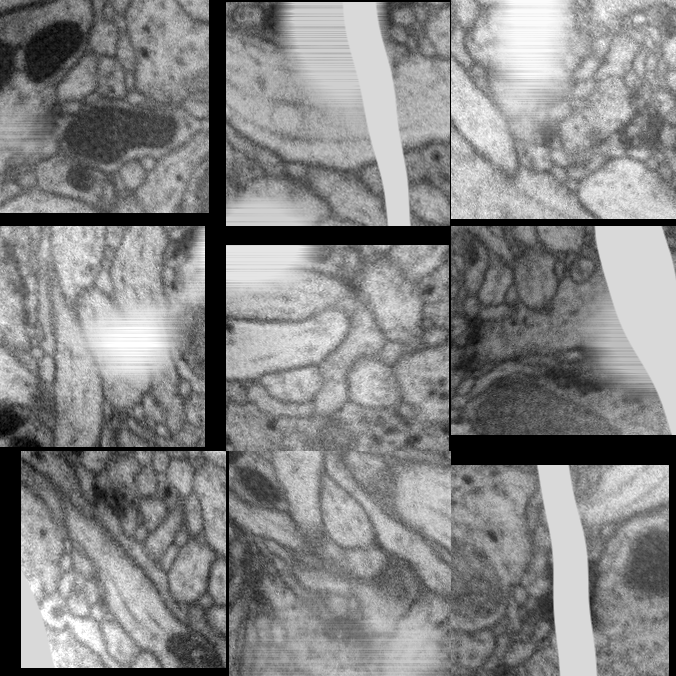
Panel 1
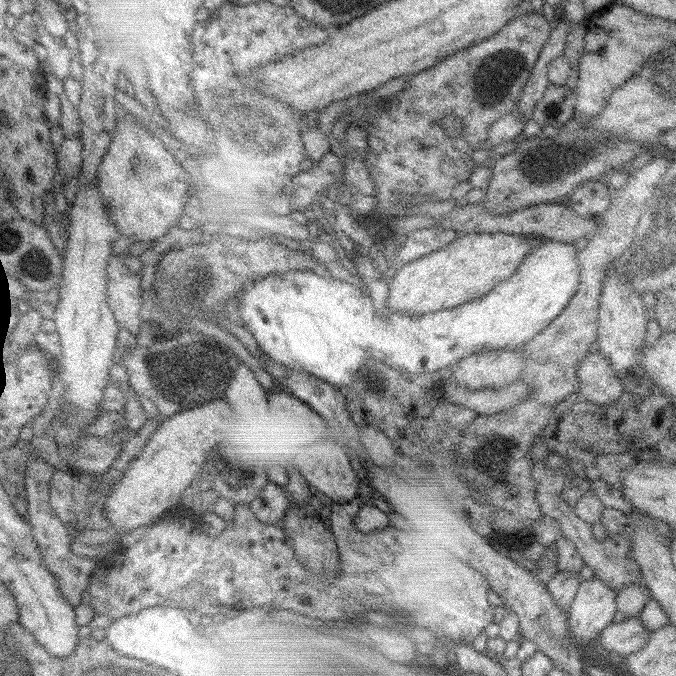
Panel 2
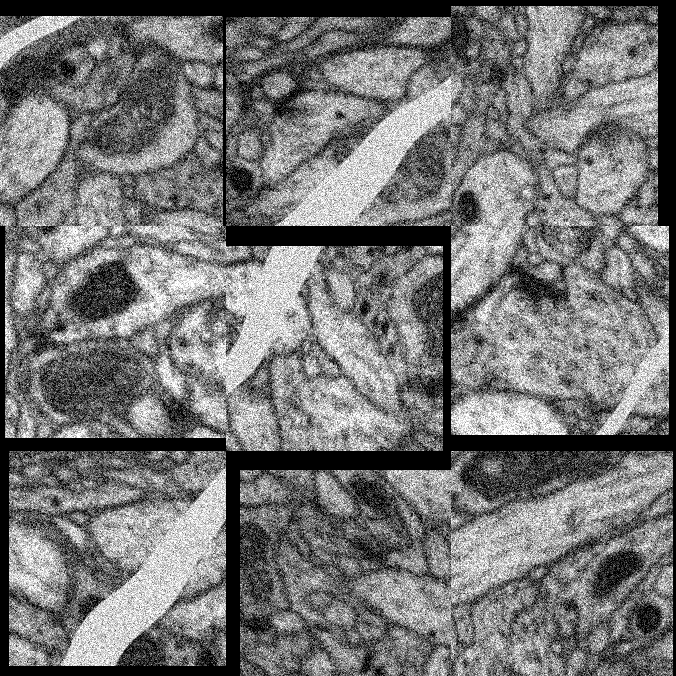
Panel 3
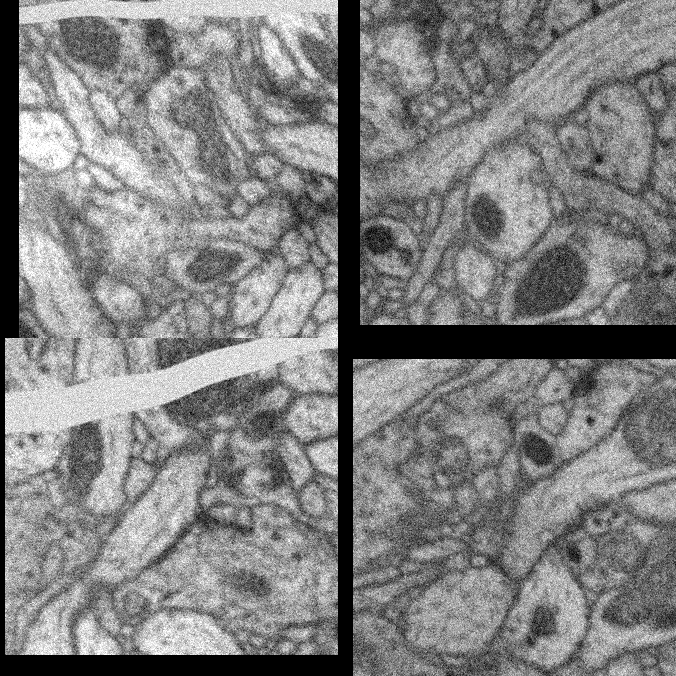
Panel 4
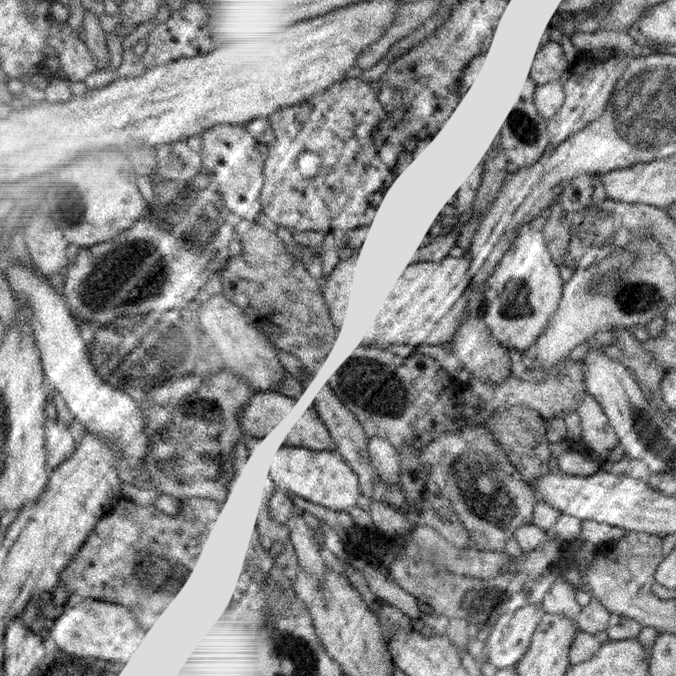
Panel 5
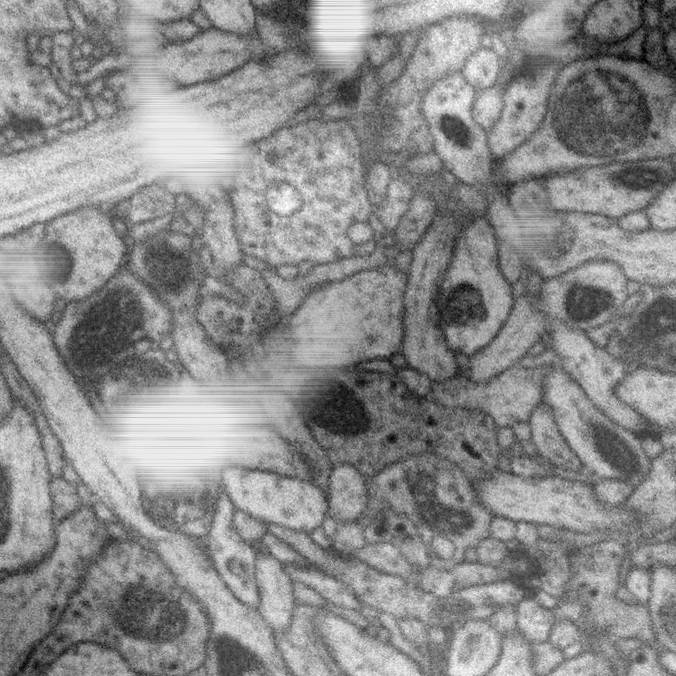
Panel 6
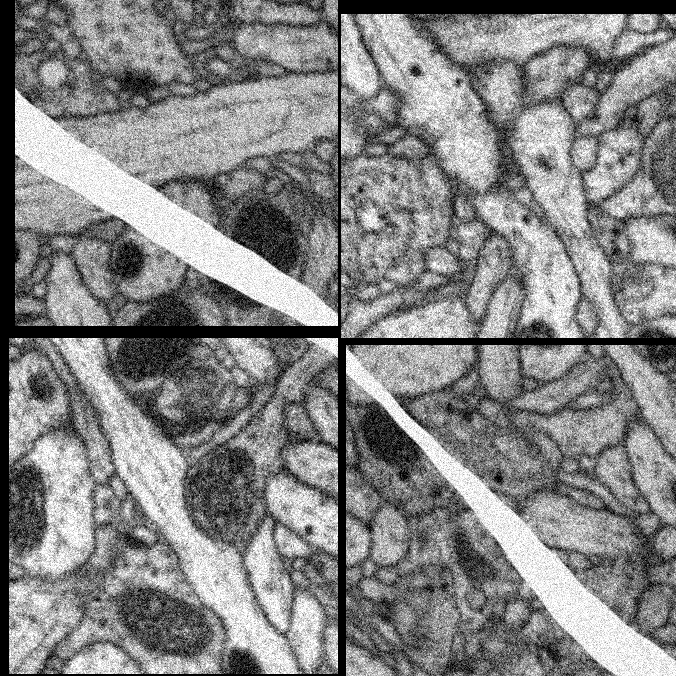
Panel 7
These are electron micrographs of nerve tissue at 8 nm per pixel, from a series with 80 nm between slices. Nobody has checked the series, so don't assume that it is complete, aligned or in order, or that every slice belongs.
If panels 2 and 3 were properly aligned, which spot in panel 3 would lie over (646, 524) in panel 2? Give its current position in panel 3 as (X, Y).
(405, 636)

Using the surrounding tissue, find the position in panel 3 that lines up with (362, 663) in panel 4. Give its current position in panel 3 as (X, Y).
(38, 561)

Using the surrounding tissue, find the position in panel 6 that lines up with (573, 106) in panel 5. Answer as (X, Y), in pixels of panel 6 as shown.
(513, 113)

